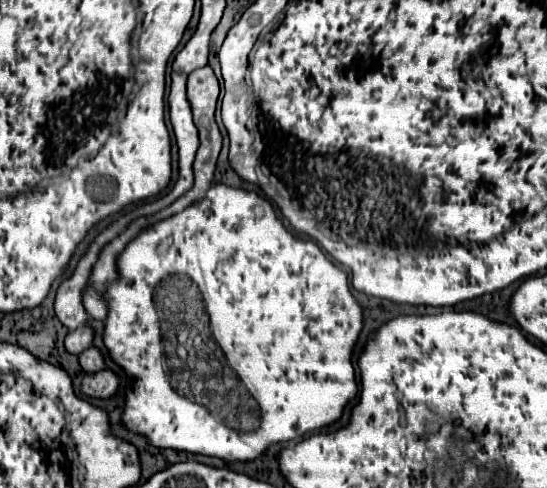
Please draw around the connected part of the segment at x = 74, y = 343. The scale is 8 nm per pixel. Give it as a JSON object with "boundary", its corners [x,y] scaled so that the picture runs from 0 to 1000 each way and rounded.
{"boundary":[[[146,668],[143,676],[135,676],[135,680],[128,680],[128,684],[121,689],[117,709],[121,709],[121,717],[124,717],[128,725],[146,725],[146,721],[154,721],[157,713],[165,713],[168,689],[172,689],[172,684],[168,684],[168,672]]]}

